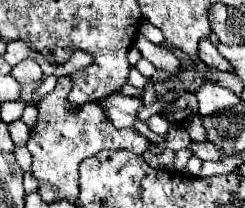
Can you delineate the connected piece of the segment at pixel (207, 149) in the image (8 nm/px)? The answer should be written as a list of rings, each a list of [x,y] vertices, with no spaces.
[[[191,143],[191,153],[199,157],[201,161],[223,161],[225,155],[219,153],[219,149],[213,143]]]

